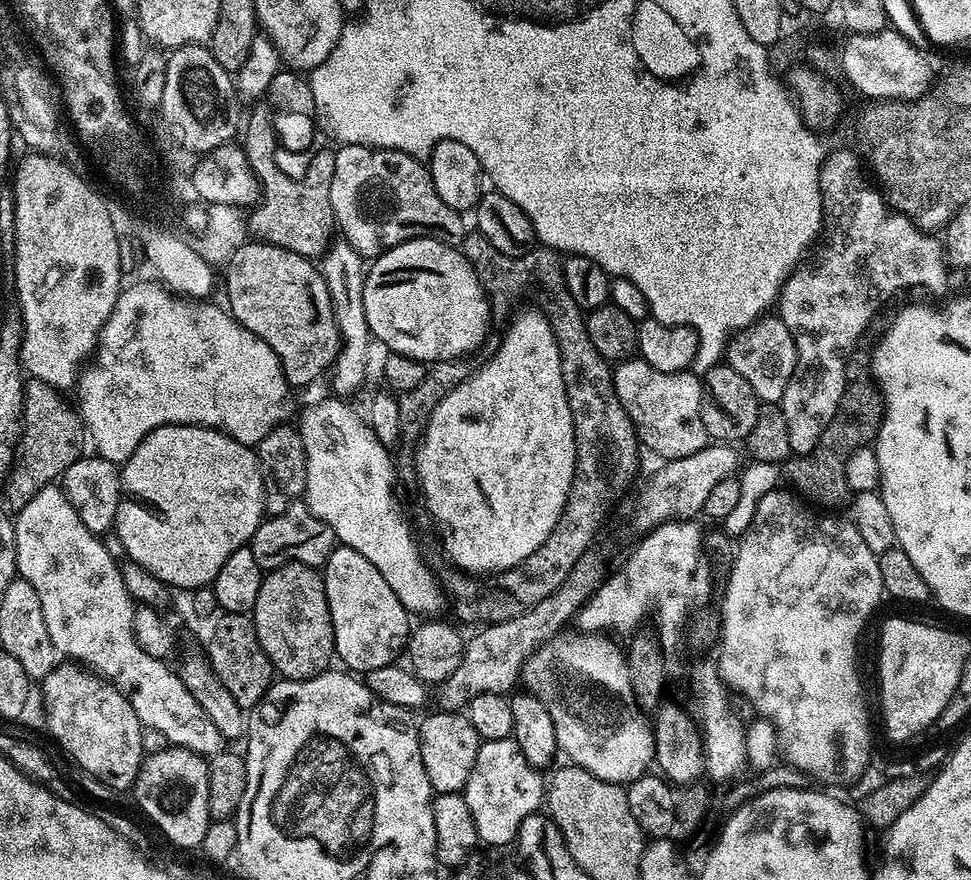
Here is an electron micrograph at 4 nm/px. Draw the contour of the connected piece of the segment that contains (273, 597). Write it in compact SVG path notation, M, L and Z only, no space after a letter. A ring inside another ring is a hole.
M287 564L271 569L260 583L258 598L252 611L252 625L256 628L258 642L270 658L273 669L285 680L305 680L317 676L333 663L336 647L334 646L334 626L330 618L330 606L326 602L324 577L319 571L305 564Z

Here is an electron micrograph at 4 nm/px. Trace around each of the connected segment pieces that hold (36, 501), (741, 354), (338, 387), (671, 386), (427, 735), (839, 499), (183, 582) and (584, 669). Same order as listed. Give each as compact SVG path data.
M55 483L47 484L38 494L26 502L24 508L15 513L16 526L16 571L19 579L30 582L34 586L34 594L38 594L38 602L42 602L42 618L46 618L46 630L50 630L50 642L54 642L57 653L72 662L79 662L83 667L93 671L97 676L113 684L134 706L134 714L138 714L144 728L153 728L164 734L169 745L188 748L205 758L213 756L225 747L224 735L210 722L206 710L194 702L194 694L186 690L179 675L167 668L165 661L159 656L146 654L136 641L133 629L136 608L128 585L124 583L121 565L116 565L114 557L108 553L97 533L86 530L82 518L70 506L63 487Z
M775 315L755 320L748 328L733 335L726 349L726 364L742 374L759 401L779 405L782 394L794 374L796 347L790 330Z
M340 238L325 251L322 259L319 261L318 267L324 276L324 280L328 283L328 292L332 295L332 310L336 319L337 330L340 332L340 352L336 355L335 363L330 369L330 377L332 376L332 388L337 397L347 397L347 392L352 392L364 380L364 371L368 368L368 347L374 344L374 337L368 331L368 323L366 322L366 314L362 306L362 290L364 289L364 277L366 275L365 257L359 256L347 240Z
M629 358L612 368L612 381L618 402L622 402L636 428L637 441L657 452L661 461L686 458L708 447L710 439L702 424L702 402L706 395L701 377L695 371L663 372L654 370L645 360Z
M443 711L430 713L418 724L422 766L426 768L426 778L430 778L430 786L436 794L460 792L466 786L482 743L478 730L474 730L463 711Z
M855 382L849 383L844 397L840 400L840 409L826 426L814 450L810 450L805 456L793 455L784 461L782 471L788 475L789 482L793 484L791 487L805 501L824 510L840 510L843 504L845 507L849 503L850 489L846 478L848 459L859 448L869 447L875 441L880 432L880 424L884 421L884 405L881 397L875 391L873 392Z
M164 424L158 430L146 434L146 438L138 446L138 450L134 450L134 454L130 454L130 458L120 468L120 486L122 495L114 525L114 536L120 539L121 546L128 551L127 559L131 563L142 565L154 574L154 578L158 578L163 584L167 584L173 589L195 590L211 585L218 570L222 570L222 562L226 562L226 558L230 558L230 554L234 554L234 550L245 547L251 541L254 530L258 530L261 520L266 516L264 474L260 471L260 460L255 451L249 445L238 442L233 436L219 432L216 428L199 428L197 424Z
M580 634L577 637L561 652L551 652L548 646L539 649L538 656L544 659L540 668L544 675L544 688L535 689L534 695L546 706L546 710L550 710L550 718L554 718L557 749L563 755L565 752L571 763L606 782L627 786L653 767L656 755L653 725L648 720L640 720L642 711L631 690L627 658L622 648L620 650L614 641L607 640L604 634Z

